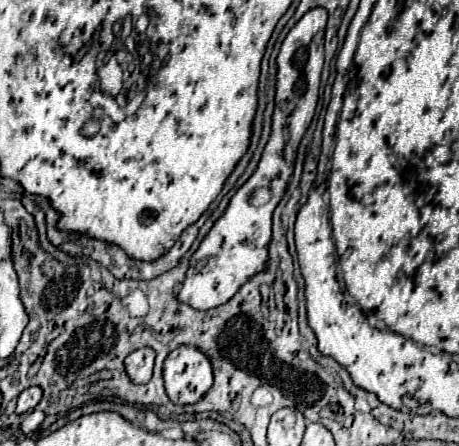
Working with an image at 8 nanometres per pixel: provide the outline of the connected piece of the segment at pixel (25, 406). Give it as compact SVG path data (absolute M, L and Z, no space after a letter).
M28 387L28 389L24 389L24 391L20 393L20 397L18 397L16 413L18 413L18 415L30 413L30 411L38 405L40 397L42 397L42 389L40 389L40 387Z

